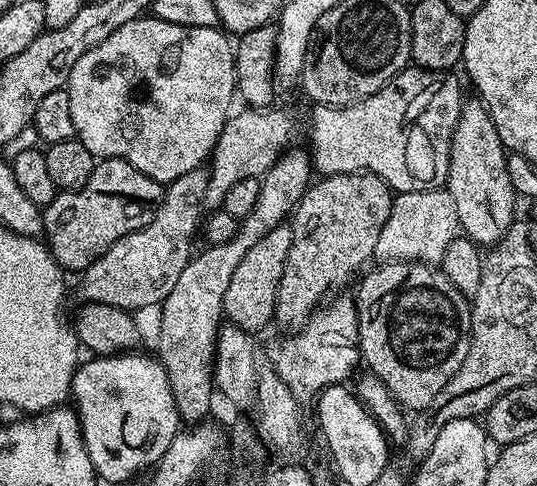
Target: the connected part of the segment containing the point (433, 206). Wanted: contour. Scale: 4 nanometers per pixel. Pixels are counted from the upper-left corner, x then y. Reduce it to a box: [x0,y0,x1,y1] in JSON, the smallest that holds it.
[375,188,460,264]

